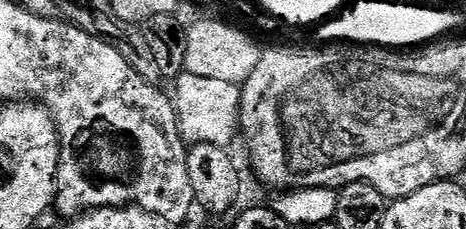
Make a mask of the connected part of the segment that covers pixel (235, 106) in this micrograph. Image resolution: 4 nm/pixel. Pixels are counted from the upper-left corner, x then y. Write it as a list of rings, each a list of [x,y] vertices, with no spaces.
[[[182,73],[176,78],[177,126],[186,142],[193,145],[211,143],[215,147],[229,149],[233,140],[238,140],[241,124],[241,86],[226,83],[224,79],[203,79],[203,75]]]

